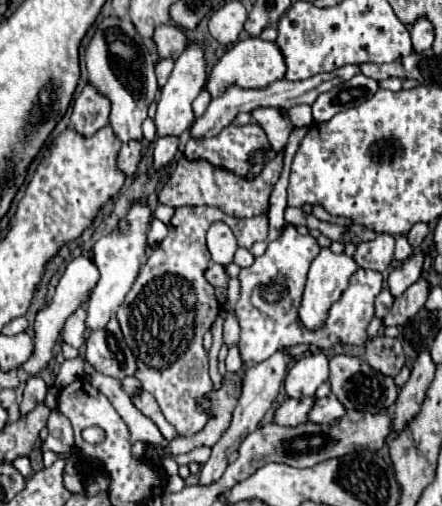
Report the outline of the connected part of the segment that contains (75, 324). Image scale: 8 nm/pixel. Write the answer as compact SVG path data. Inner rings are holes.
M79 308L79 310L75 310L69 318L67 318L67 322L65 322L65 326L63 326L63 330L61 330L61 338L63 338L63 342L67 342L67 344L71 344L71 346L75 346L75 348L79 348L81 344L83 344L83 334L85 334L85 318L87 318L87 312L83 310L83 308Z

